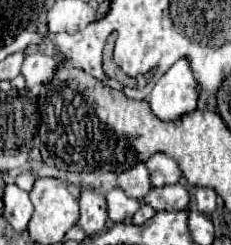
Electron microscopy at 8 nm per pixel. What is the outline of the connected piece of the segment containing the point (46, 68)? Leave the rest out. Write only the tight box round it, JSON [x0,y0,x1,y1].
[22,52,58,86]

